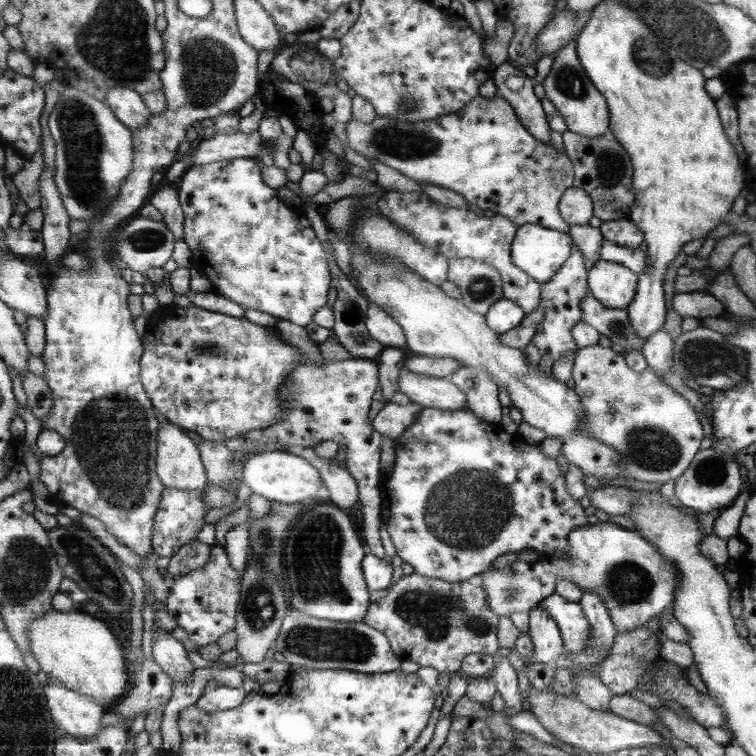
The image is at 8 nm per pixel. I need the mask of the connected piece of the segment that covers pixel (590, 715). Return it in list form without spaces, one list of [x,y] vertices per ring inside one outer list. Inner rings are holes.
[[[532,688],[530,697],[526,700],[529,700],[533,706],[530,712],[535,714],[537,720],[540,720],[540,724],[555,738],[590,754],[607,755],[619,750],[644,748],[645,746],[654,748],[665,741],[672,746],[651,726],[620,718],[620,716],[616,716],[611,712],[592,710],[575,696],[555,696],[555,694],[549,692],[549,689],[536,690]]]

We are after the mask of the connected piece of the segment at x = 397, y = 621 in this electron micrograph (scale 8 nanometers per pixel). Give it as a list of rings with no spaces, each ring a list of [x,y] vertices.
[[[415,572],[403,575],[382,598],[369,604],[368,614],[362,622],[382,632],[400,660],[412,660],[420,667],[432,667],[439,673],[452,674],[461,669],[466,657],[474,653],[493,655],[500,648],[497,638],[500,617],[487,603],[486,591],[479,575],[462,582],[431,579]]]

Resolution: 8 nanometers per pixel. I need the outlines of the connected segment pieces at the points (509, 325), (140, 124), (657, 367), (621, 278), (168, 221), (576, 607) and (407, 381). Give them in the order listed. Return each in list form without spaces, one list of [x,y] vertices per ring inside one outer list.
[[[503,296],[492,304],[485,317],[490,328],[504,334],[512,331],[514,327],[518,327],[523,322],[525,315],[525,309],[521,305]]]
[[[113,88],[109,90],[106,104],[132,131],[140,130],[149,124],[151,112],[143,96],[131,88]]]
[[[664,328],[654,333],[645,340],[640,352],[646,356],[649,368],[654,371],[654,375],[660,380],[664,372],[672,370],[672,358],[675,340],[670,337]]]
[[[599,259],[588,275],[588,292],[606,308],[625,309],[636,298],[639,276],[625,265]]]
[[[164,178],[158,189],[149,196],[148,202],[162,213],[162,221],[173,232],[177,240],[183,240],[184,215],[178,191],[178,187]]]
[[[555,592],[542,599],[536,607],[544,608],[554,620],[564,638],[565,652],[581,653],[588,646],[593,626],[578,602],[568,601]]]
[[[401,369],[397,385],[399,392],[407,395],[411,403],[421,404],[426,408],[456,411],[469,406],[466,394],[449,378],[426,377]]]

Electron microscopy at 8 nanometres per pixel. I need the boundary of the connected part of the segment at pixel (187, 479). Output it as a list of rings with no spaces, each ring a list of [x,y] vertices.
[[[162,424],[158,436],[158,476],[165,488],[197,491],[209,484],[201,449],[177,425]]]

